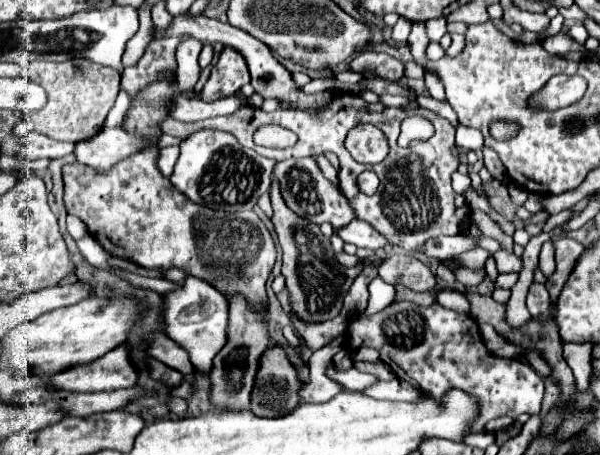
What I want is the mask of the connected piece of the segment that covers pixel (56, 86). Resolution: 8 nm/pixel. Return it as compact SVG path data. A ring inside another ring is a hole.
M69 59L63 63L33 61L29 63L29 79L39 83L49 95L47 107L29 117L33 129L51 139L69 143L91 139L101 131L107 113L115 105L121 83L117 71L113 71L111 67L89 63L87 59Z

